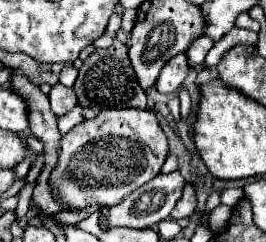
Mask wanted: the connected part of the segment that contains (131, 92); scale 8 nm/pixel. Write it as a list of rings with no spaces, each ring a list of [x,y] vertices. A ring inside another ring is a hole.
[[[115,38],[115,42],[105,50],[95,50],[89,58],[83,60],[79,68],[79,76],[73,86],[77,100],[81,106],[89,106],[95,110],[111,110],[111,108],[147,108],[145,92],[141,90],[131,62],[127,58],[127,46]]]

